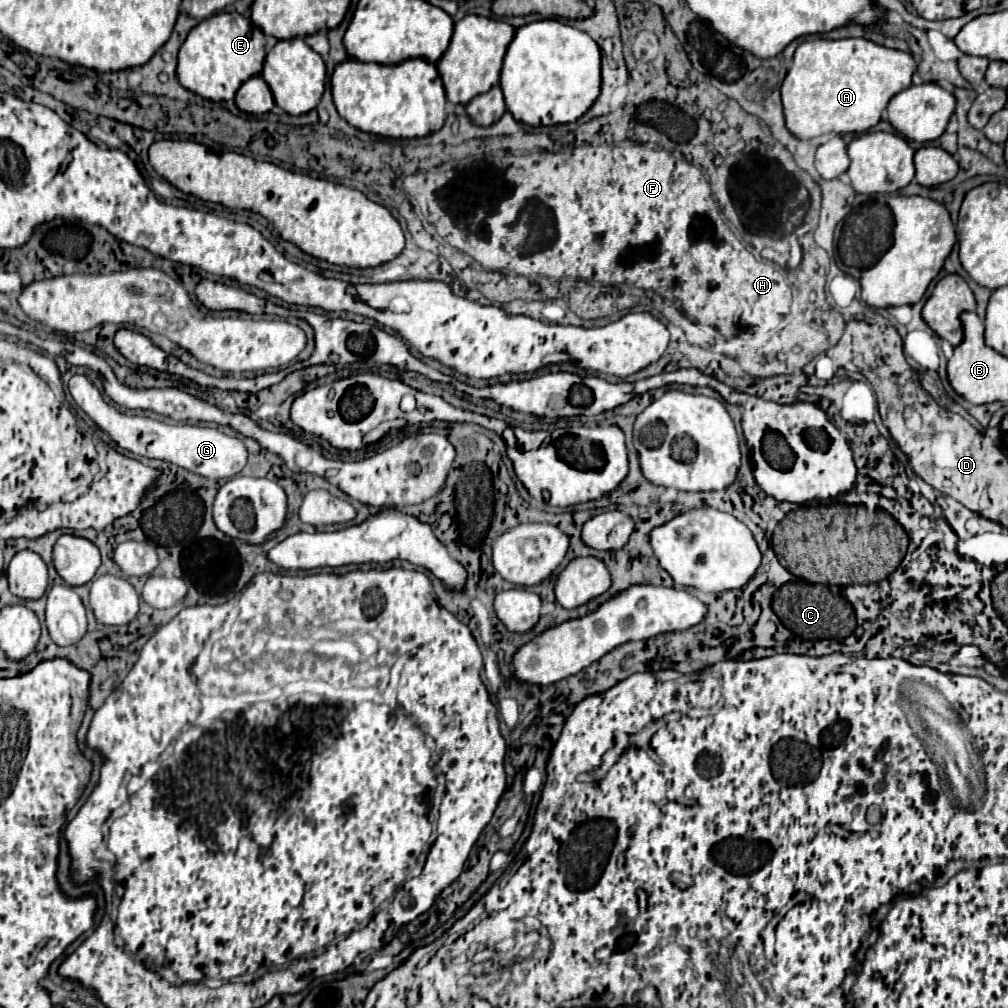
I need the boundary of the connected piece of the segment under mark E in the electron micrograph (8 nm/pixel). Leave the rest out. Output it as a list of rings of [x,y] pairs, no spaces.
[[[218,13],[200,21],[182,43],[177,57],[177,76],[188,91],[210,99],[228,101],[236,95],[240,85],[258,75],[264,65],[266,37],[240,13]]]

